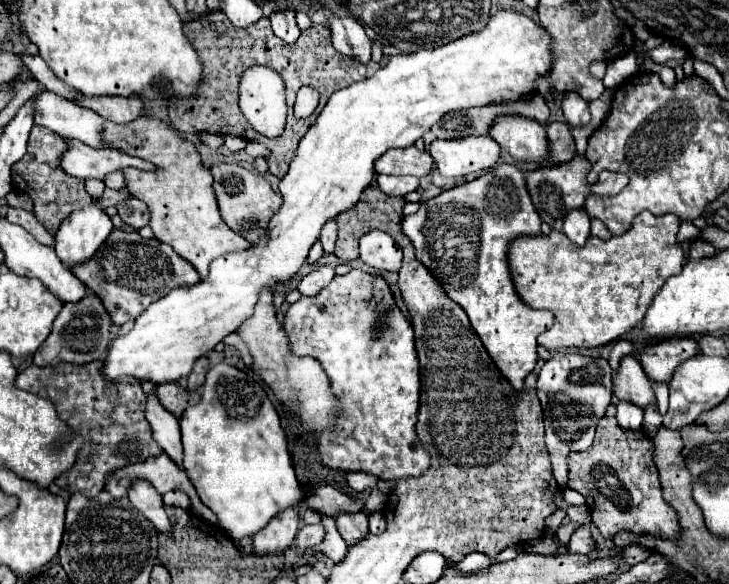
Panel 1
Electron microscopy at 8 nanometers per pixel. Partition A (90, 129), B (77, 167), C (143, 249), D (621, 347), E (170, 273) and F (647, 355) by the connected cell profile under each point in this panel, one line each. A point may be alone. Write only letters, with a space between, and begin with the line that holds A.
A
B
C E
D
F

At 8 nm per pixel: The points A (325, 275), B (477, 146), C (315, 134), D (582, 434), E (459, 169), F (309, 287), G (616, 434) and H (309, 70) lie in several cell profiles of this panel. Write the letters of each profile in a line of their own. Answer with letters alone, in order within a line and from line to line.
A F
B E
C
D
G
H

